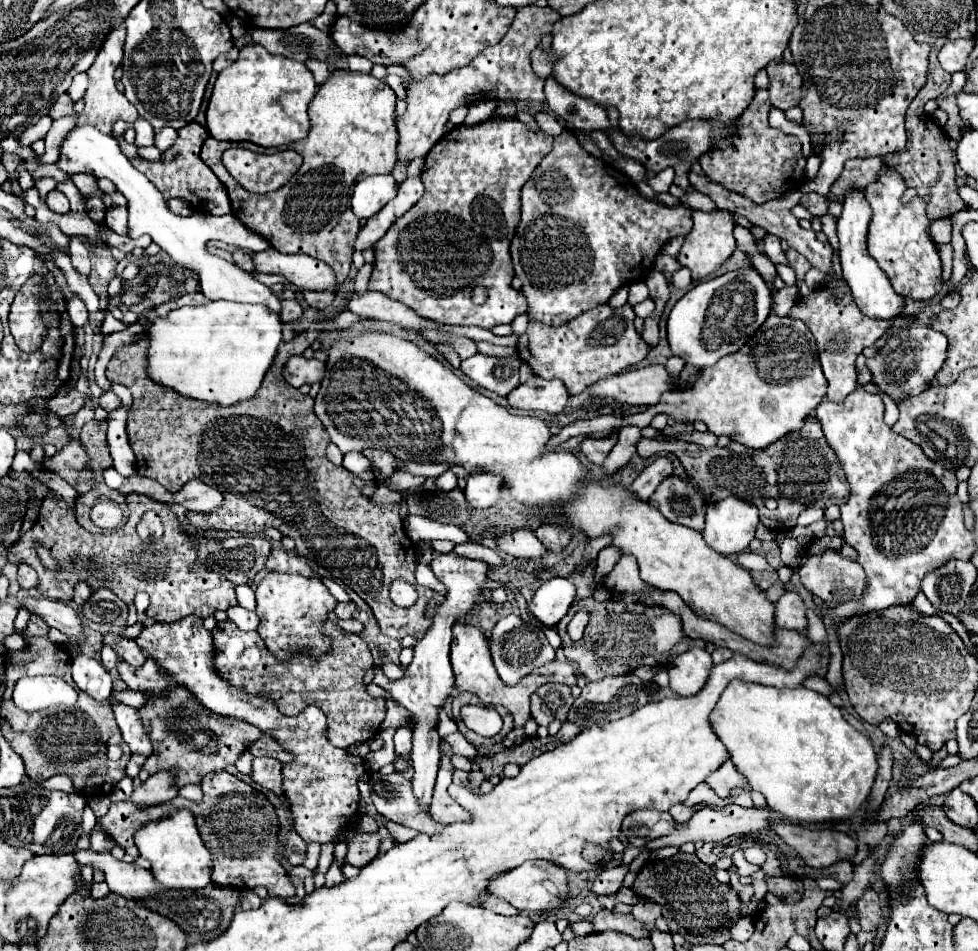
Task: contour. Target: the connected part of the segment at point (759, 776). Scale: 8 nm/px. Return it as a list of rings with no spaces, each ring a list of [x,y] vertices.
[[[731,682],[721,694],[711,726],[727,746],[737,770],[747,776],[753,790],[761,792],[771,810],[799,822],[849,820],[867,800],[877,778],[877,752],[869,736],[855,730],[827,696],[809,688],[773,688],[749,682]]]

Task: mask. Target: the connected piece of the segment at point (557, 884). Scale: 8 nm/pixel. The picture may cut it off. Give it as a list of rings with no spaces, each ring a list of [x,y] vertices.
[[[535,860],[535,862],[523,862],[523,866],[491,878],[487,888],[489,894],[507,900],[517,910],[539,912],[539,910],[551,910],[561,906],[561,898],[567,894],[567,876],[561,866],[555,866],[553,862]]]

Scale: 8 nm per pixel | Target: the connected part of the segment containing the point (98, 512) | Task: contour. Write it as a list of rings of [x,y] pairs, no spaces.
[[[99,496],[97,502],[91,506],[91,520],[99,528],[117,528],[123,524],[123,510],[117,502]]]

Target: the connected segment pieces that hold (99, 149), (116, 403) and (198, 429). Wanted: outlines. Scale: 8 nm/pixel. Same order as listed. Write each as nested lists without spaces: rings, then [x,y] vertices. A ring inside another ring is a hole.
[[[81,126],[67,134],[67,138],[61,144],[61,156],[57,160],[59,168],[67,174],[93,174],[95,178],[107,178],[115,184],[117,192],[121,192],[127,200],[129,210],[129,236],[139,238],[141,234],[149,234],[155,244],[161,246],[163,252],[171,256],[171,260],[179,266],[189,268],[197,274],[201,292],[207,300],[233,300],[233,302],[249,302],[249,304],[265,304],[273,312],[281,312],[279,300],[271,294],[267,286],[257,282],[249,272],[241,270],[239,266],[213,256],[207,250],[207,240],[211,236],[205,234],[229,234],[231,224],[237,224],[238,218],[232,213],[223,216],[211,216],[203,212],[193,212],[191,216],[177,216],[169,210],[161,190],[155,188],[149,178],[135,170],[131,160],[121,152],[119,142],[113,136],[107,136],[93,126]]]
[[[105,392],[101,398],[99,398],[99,406],[103,406],[107,412],[113,412],[121,406],[121,398],[115,396],[113,392]]]
[[[311,324],[309,330],[299,332],[293,342],[281,342],[277,360],[267,372],[263,386],[255,394],[255,398],[237,402],[233,406],[217,406],[193,398],[183,398],[181,394],[175,394],[175,390],[167,390],[165,386],[153,382],[147,374],[147,336],[141,336],[139,340],[121,346],[107,364],[107,378],[111,382],[119,382],[131,388],[133,394],[133,404],[127,416],[127,434],[129,444],[135,452],[135,468],[141,476],[155,478],[169,492],[179,492],[183,484],[191,478],[199,478],[215,486],[225,496],[219,508],[215,508],[209,514],[185,514],[189,524],[195,530],[199,530],[199,536],[217,538],[225,532],[255,534],[265,524],[273,526],[283,536],[295,540],[295,550],[301,556],[311,558],[319,566],[325,566],[335,578],[339,578],[343,584],[355,590],[371,606],[385,636],[405,638],[407,634],[411,634],[417,640],[421,640],[427,628],[431,626],[431,620],[425,616],[425,606],[431,600],[433,590],[423,588],[415,582],[417,550],[403,530],[397,504],[379,508],[377,504],[369,502],[369,498],[363,496],[357,486],[353,486],[351,472],[347,472],[341,466],[333,466],[327,460],[325,448],[329,444],[329,438],[327,430],[323,430],[323,424],[313,412],[313,398],[301,394],[283,378],[285,362],[295,354],[303,354],[303,350],[317,340],[317,330],[319,326]],[[393,580],[405,580],[419,592],[419,600],[411,608],[401,608],[393,604],[393,600],[389,598],[389,588]]]

